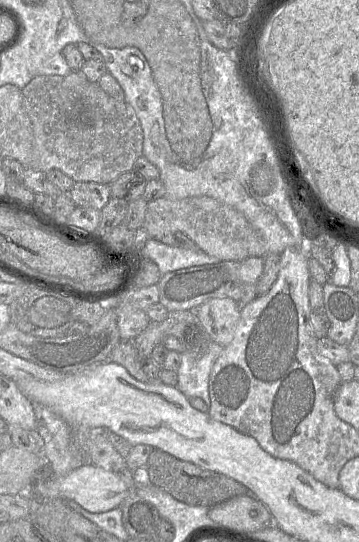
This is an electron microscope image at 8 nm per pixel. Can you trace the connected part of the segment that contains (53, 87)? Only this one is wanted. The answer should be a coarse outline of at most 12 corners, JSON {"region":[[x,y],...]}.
{"region":[[80,71],[22,89],[29,167],[110,185],[143,155],[133,108]]}

